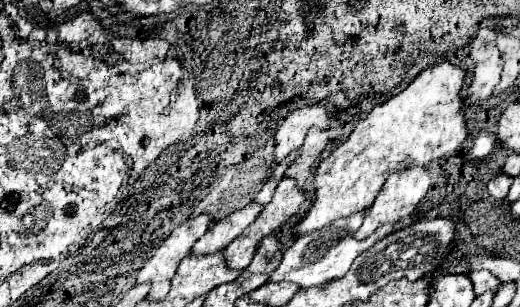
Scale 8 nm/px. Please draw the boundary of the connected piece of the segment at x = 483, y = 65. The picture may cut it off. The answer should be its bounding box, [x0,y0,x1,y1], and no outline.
[466,27,500,103]

